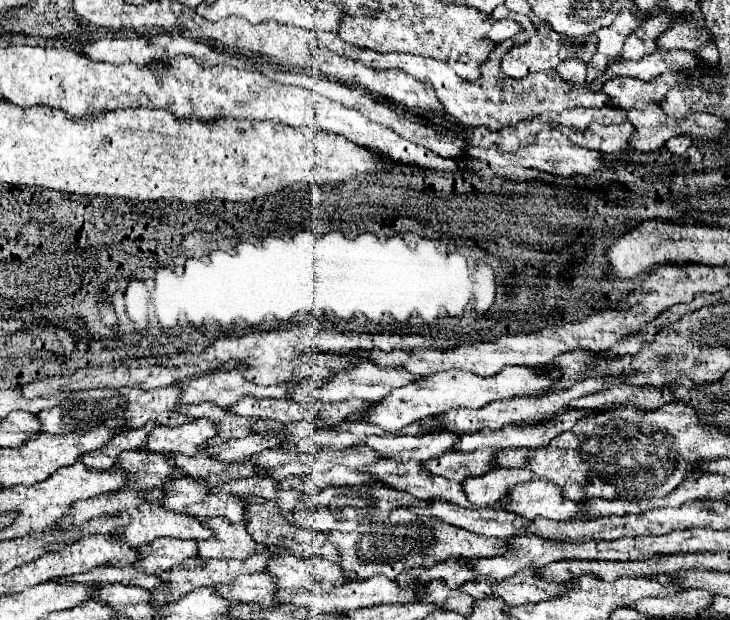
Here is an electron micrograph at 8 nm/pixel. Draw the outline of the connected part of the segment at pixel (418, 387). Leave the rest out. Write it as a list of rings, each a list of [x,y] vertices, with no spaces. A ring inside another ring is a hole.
[[[509,365],[503,367],[497,375],[491,377],[479,377],[467,371],[443,371],[427,375],[411,385],[403,385],[391,393],[391,397],[385,397],[375,407],[371,407],[371,415],[365,421],[371,421],[379,425],[383,431],[397,433],[399,429],[421,421],[429,415],[443,415],[451,409],[459,407],[471,407],[481,409],[483,405],[499,399],[513,399],[513,397],[539,397],[551,391],[553,385],[557,385],[563,379],[563,371],[559,367],[551,369],[535,369],[535,367],[519,367]]]

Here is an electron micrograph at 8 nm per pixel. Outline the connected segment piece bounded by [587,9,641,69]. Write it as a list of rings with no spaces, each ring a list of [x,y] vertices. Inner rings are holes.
[[[627,9],[621,11],[615,21],[609,25],[609,27],[601,27],[595,35],[599,37],[599,47],[597,47],[597,53],[593,55],[589,69],[599,69],[599,65],[603,63],[609,63],[609,61],[615,61],[619,59],[619,53],[621,53],[621,47],[627,39],[627,35],[637,29],[641,23],[641,19],[635,19]]]

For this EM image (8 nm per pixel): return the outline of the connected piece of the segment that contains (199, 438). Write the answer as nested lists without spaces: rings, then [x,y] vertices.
[[[197,419],[195,423],[175,425],[175,427],[155,427],[149,433],[149,441],[143,449],[161,453],[183,453],[197,455],[203,451],[209,439],[217,435],[217,425],[207,419]]]

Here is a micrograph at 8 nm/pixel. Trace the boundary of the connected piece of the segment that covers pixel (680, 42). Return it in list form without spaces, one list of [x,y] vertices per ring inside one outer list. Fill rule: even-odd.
[[[695,19],[691,23],[675,23],[671,29],[657,37],[657,49],[685,49],[697,51],[703,43],[713,37],[707,33],[703,19]]]

